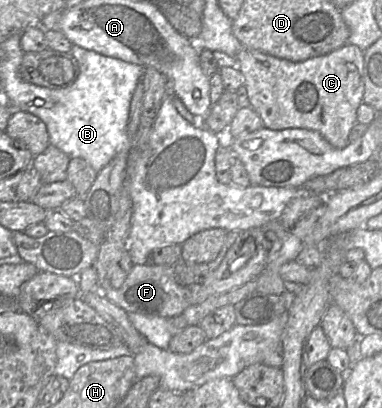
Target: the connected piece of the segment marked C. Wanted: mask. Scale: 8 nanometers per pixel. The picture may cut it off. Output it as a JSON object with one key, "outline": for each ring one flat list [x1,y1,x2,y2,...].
{"outline":[[346,43,328,54,300,62,281,59,258,50,242,48,236,55,236,65,243,76,243,85,246,88,250,106,261,117,263,126,273,130,309,129,321,134,336,148,344,148,350,143,349,133,357,122,356,113,363,102,364,94,364,52,359,47]]}

